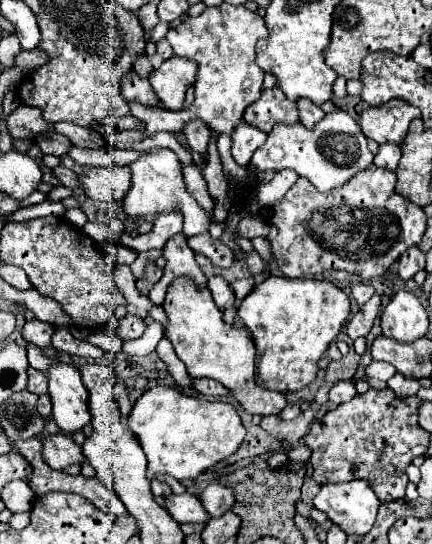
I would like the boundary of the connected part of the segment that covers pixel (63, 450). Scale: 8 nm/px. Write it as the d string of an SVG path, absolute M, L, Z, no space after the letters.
M50 435L44 439L44 461L52 467L52 469L64 469L68 465L82 465L86 461L82 447L74 443L72 437L68 435Z

